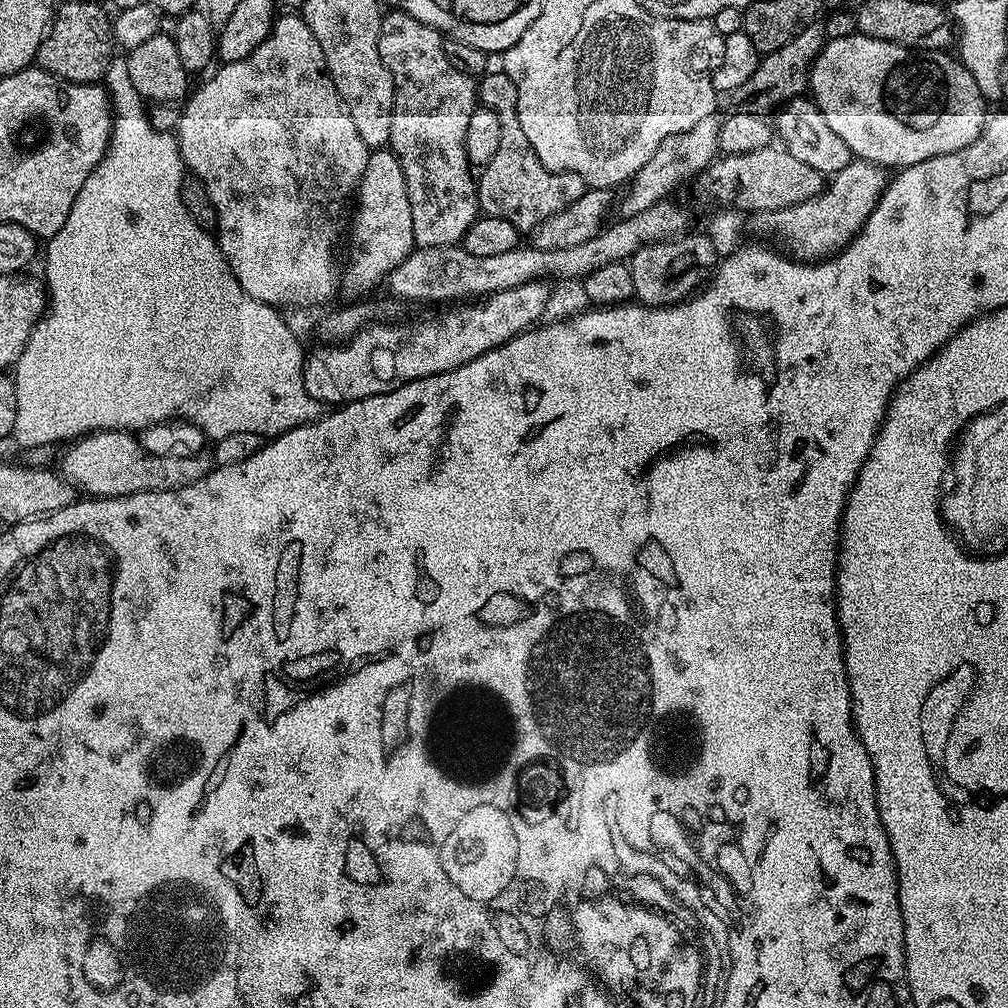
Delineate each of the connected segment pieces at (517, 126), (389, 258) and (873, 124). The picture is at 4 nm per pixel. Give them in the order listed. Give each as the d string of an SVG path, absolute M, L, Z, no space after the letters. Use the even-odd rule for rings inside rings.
M484 73L478 80L478 100L483 107L498 114L502 126L502 143L494 153L494 158L479 173L476 180L476 197L483 215L506 218L521 233L531 233L539 224L546 222L554 214L566 210L586 191L584 179L573 172L552 172L534 154L526 134L522 134L522 122L518 122L518 90L506 73Z
M385 146L383 148L377 148L375 151L369 155L368 161L366 162L366 170L362 174L362 178L360 179L360 186L358 189L358 201L360 200L360 205L357 206L356 212L354 208L354 215L351 217L350 220L350 237L352 236L352 257L349 258L348 264L346 260L346 267L343 269L342 272L342 288L343 291L346 293L349 292L349 297L352 298L360 298L363 297L365 294L363 292L368 292L371 288L376 288L379 286L380 283L382 285L389 279L392 271L395 270L403 260L412 253L414 249L414 245L416 244L416 239L414 238L414 226L412 225L412 215L410 214L410 198L406 194L406 178L402 174L402 166L398 162L398 158L396 155L392 153L391 147Z
M859 34L838 38L837 40L828 40L824 45L824 49L816 56L816 61L813 62L808 74L810 96L816 107L819 108L820 113L826 118L830 130L834 130L834 134L838 134L838 138L842 138L842 142L846 142L846 146L851 150L855 159L881 164L883 168L889 170L909 168L918 162L938 158L942 154L954 154L954 150L962 150L966 146L970 146L970 142L977 140L984 132L984 121L986 119L984 107L986 107L986 101L982 90L978 90L978 82L974 82L974 74L970 74L970 70L966 70L966 66L960 63L955 55L948 55L952 54L944 50L921 52L915 48L907 48L901 44Z

